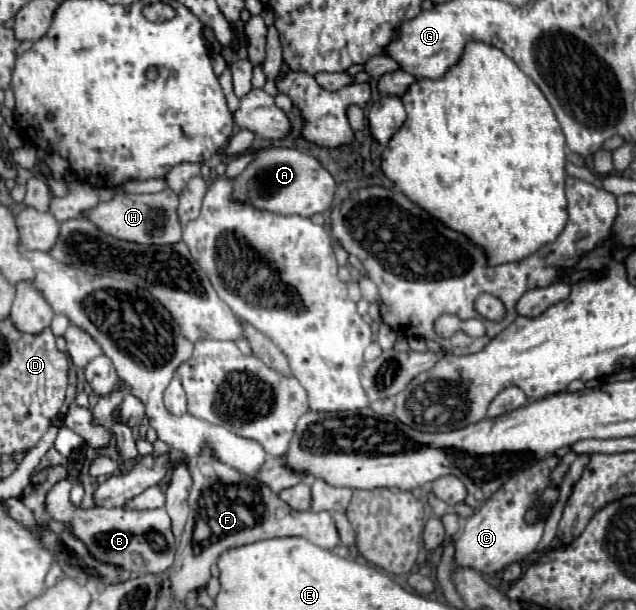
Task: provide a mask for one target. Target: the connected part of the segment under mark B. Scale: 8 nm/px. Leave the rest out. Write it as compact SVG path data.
M61 480L47 496L47 514L57 520L71 524L75 538L79 538L89 554L103 562L121 568L127 574L157 574L165 572L175 558L177 540L171 532L171 518L165 508L155 510L125 510L125 508L89 508L81 510L69 500L71 482Z

